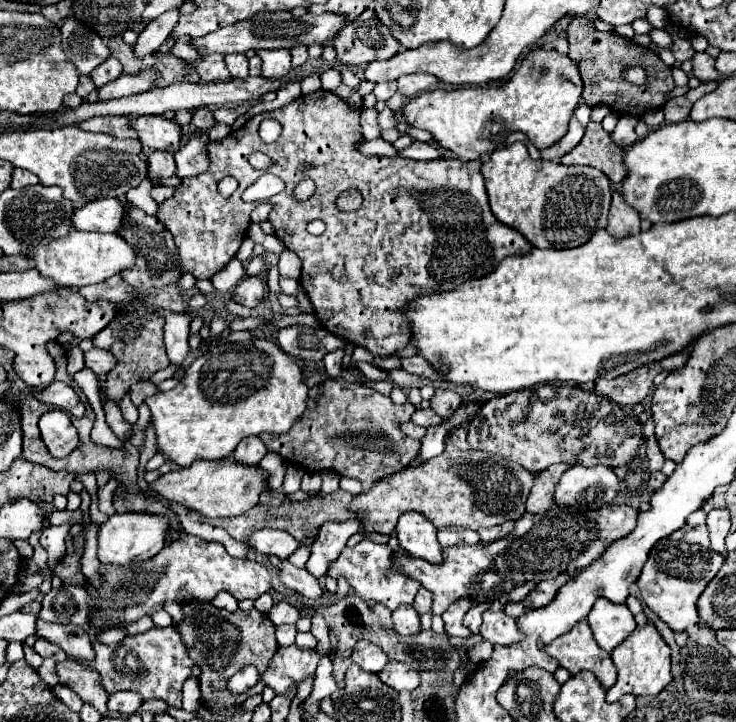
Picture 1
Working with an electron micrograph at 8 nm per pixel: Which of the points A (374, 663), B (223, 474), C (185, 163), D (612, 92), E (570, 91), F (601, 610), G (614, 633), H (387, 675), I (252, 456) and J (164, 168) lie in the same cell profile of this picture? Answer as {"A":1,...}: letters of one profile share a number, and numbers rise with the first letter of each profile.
{"A":1,"B":2,"C":3,"D":4,"E":5,"F":6,"G":6,"H":7,"I":8,"J":9}

